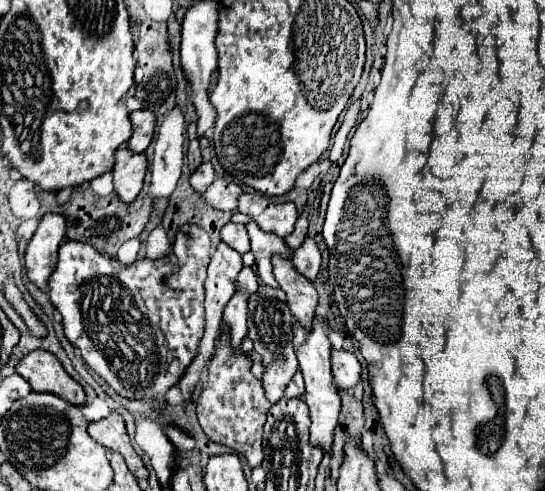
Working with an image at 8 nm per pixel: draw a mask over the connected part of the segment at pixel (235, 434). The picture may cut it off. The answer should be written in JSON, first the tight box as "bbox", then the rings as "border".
{"bbox":[197,324,271,468],"border":[[[221,324],[219,338],[215,344],[215,354],[209,362],[207,382],[201,390],[201,396],[197,400],[197,416],[203,432],[219,444],[227,444],[235,452],[243,454],[251,468],[259,466],[263,462],[263,426],[267,420],[267,412],[271,408],[271,402],[265,398],[265,390],[261,386],[261,380],[257,380],[251,372],[253,360],[243,350],[233,350],[229,328]]]}

